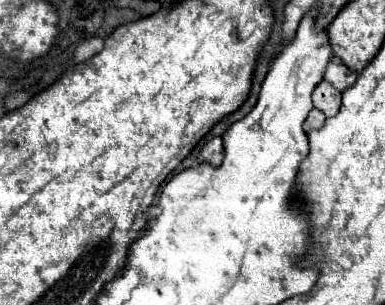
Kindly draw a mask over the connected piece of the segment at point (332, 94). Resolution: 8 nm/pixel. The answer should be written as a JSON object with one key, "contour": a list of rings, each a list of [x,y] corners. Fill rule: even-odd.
{"contour":[[[321,81],[313,91],[315,109],[323,111],[325,117],[333,117],[341,107],[341,93],[327,81]]]}

